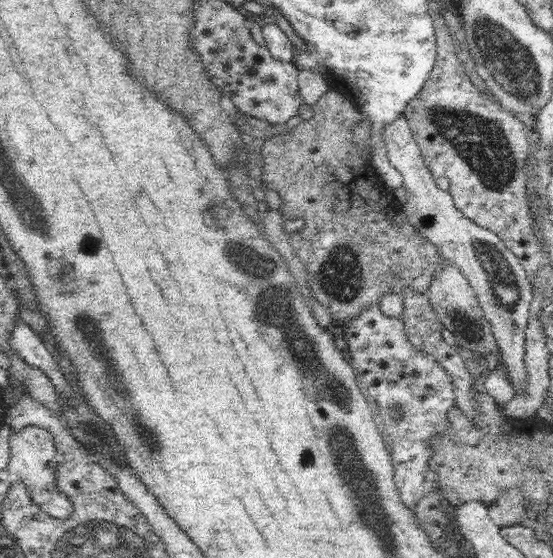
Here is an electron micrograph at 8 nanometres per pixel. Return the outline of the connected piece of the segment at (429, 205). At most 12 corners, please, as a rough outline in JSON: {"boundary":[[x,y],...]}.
{"boundary":[[404,114],[382,136],[401,211],[465,275],[513,389],[532,283],[438,189]]}

